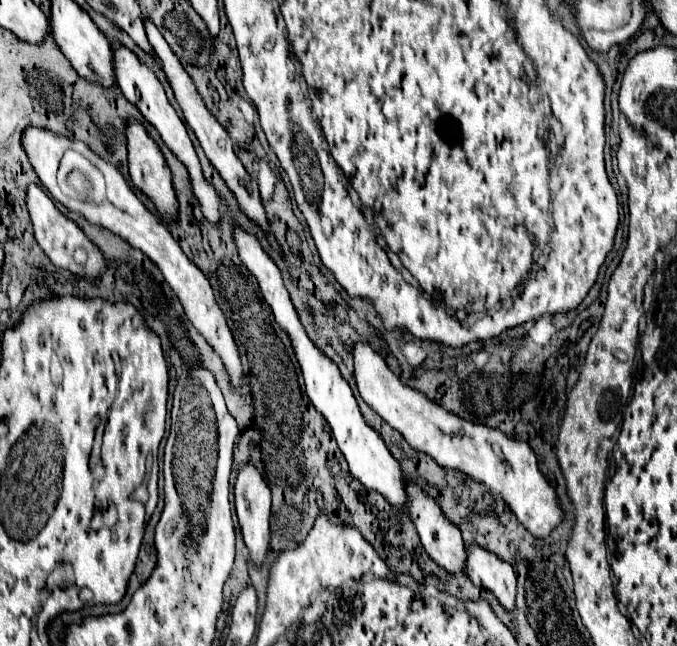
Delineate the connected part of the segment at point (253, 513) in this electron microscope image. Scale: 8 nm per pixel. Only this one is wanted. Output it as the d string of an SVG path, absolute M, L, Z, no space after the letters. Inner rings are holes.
M243 464L237 470L237 478L233 484L233 494L235 494L235 512L239 518L241 534L245 538L249 556L255 564L261 564L265 560L267 548L269 548L269 516L271 516L271 492L259 474L259 470L253 464Z

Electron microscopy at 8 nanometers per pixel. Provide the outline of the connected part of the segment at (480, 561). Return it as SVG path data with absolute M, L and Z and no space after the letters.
M475 544L465 546L465 550L467 550L465 572L473 580L473 584L491 590L495 598L507 610L511 610L515 606L515 592L517 592L517 580L511 564Z

